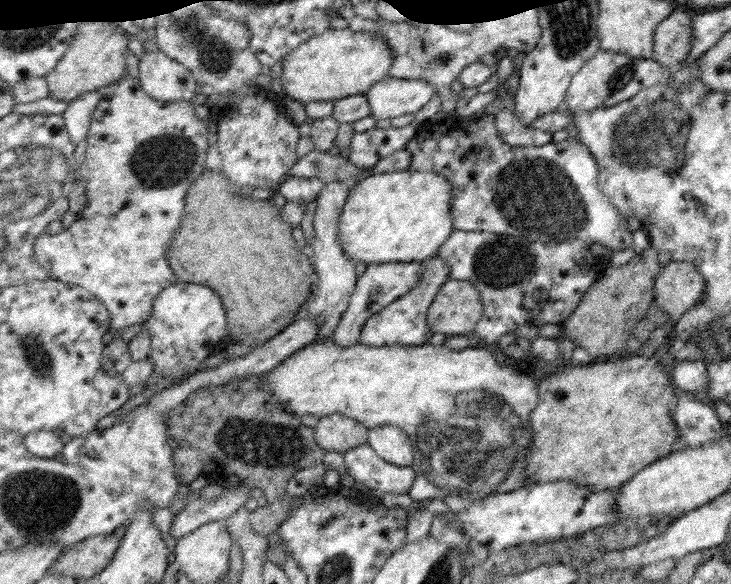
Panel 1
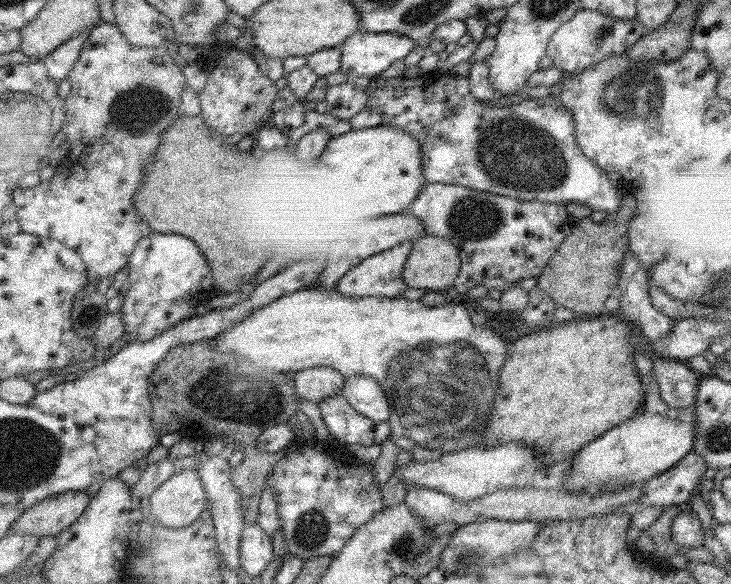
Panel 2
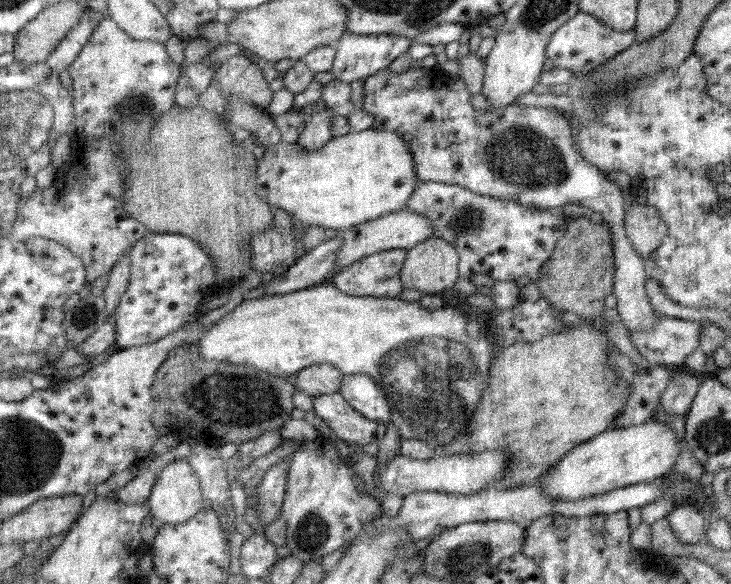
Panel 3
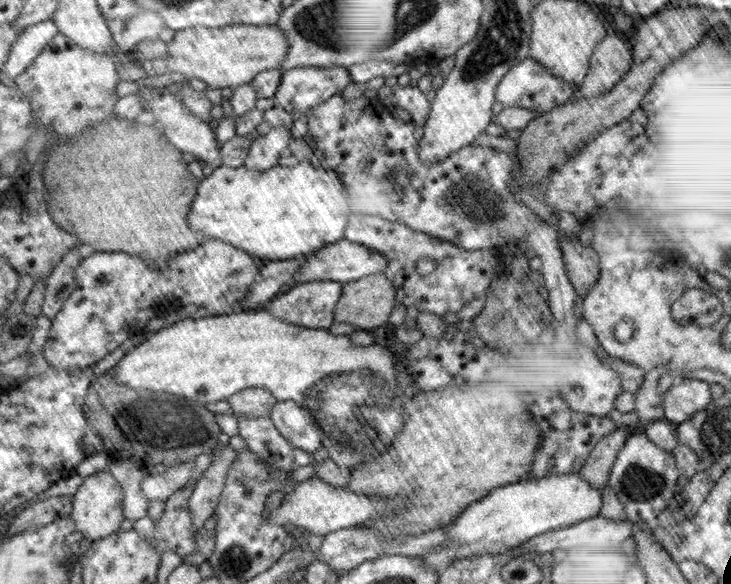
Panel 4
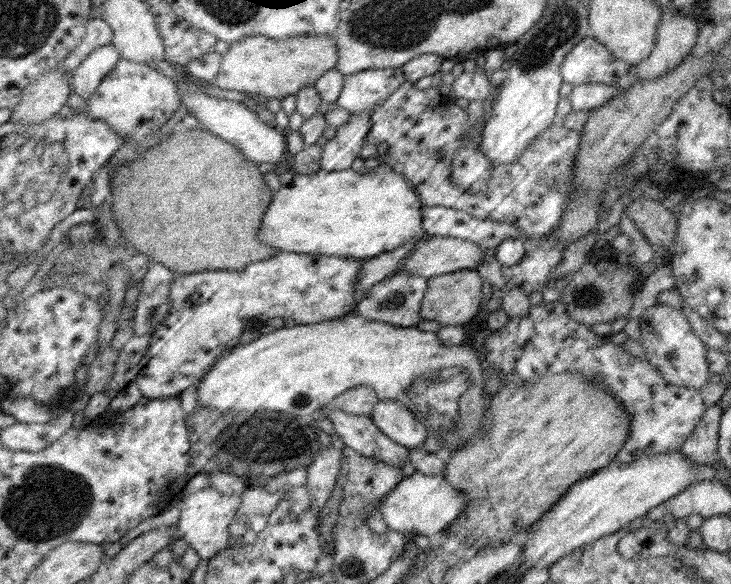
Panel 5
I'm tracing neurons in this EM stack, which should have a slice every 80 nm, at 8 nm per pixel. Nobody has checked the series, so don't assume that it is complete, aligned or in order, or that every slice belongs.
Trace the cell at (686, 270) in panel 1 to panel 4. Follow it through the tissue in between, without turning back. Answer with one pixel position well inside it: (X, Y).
(581, 265)

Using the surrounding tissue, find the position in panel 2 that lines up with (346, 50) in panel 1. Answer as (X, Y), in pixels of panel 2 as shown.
(327, 4)

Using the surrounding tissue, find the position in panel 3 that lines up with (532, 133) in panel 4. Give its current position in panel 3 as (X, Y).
(585, 91)

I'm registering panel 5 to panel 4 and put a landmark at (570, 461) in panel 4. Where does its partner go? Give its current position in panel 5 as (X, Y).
(675, 431)

